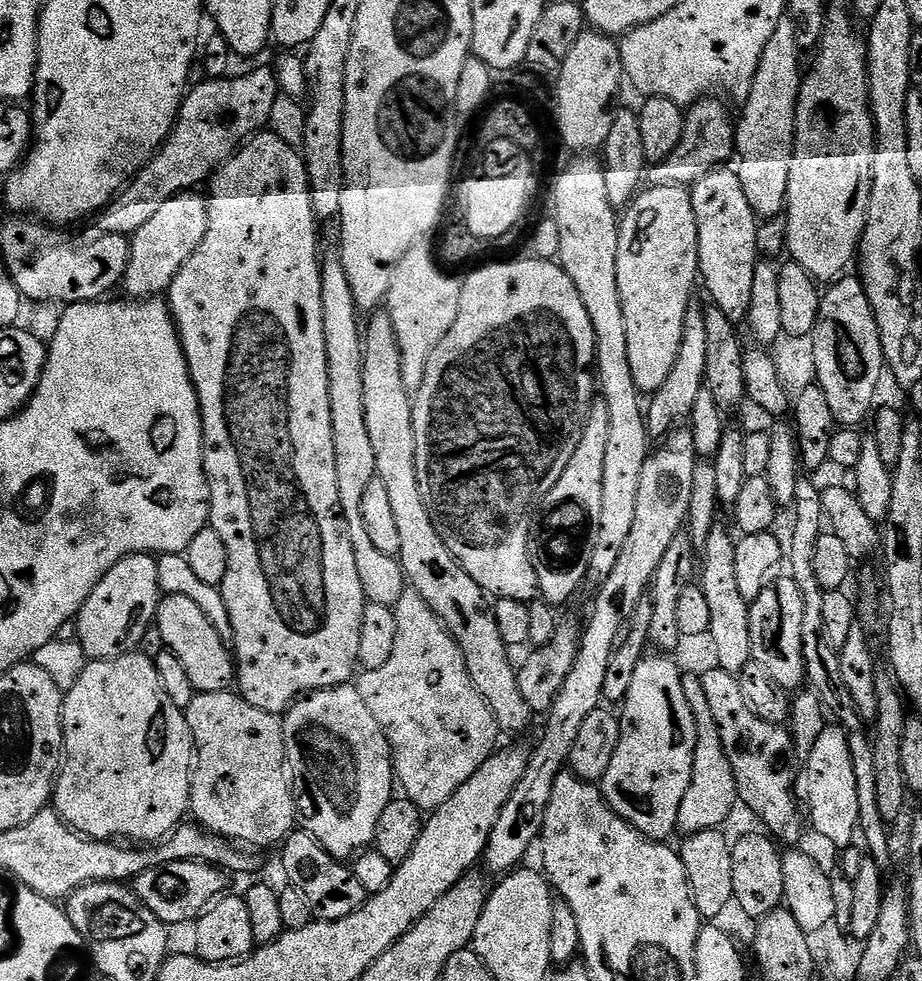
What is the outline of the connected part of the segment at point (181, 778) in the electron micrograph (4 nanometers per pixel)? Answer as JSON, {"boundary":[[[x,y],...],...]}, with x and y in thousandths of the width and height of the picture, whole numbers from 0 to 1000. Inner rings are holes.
{"boundary":[[[149,663],[137,667],[132,671],[97,673],[93,683],[89,683],[85,695],[80,695],[80,699],[69,712],[69,766],[65,785],[61,792],[59,823],[61,829],[75,842],[82,848],[88,848],[90,852],[94,852],[98,856],[125,857],[127,854],[133,854],[139,858],[151,858],[156,862],[165,862],[185,852],[206,828],[210,759],[208,745],[204,739],[204,731],[201,723],[189,720],[189,716],[184,716],[184,707],[180,707],[180,703],[176,699],[176,691],[171,691],[168,672],[164,668],[155,669],[154,666],[155,664]]]}

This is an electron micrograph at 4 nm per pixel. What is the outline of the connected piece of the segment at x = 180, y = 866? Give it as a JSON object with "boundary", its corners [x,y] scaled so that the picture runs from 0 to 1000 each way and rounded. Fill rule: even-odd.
{"boundary":[[[198,877],[184,879],[170,885],[164,885],[148,894],[145,908],[150,916],[177,942],[204,942],[217,937],[219,931],[231,919],[244,912],[248,894],[232,881],[222,881],[220,877]]]}

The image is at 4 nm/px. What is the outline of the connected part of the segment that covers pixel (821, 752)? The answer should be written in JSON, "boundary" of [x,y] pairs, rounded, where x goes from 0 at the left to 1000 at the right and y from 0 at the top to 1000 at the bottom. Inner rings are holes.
{"boundary":[[[895,740],[887,748],[887,756],[874,768],[876,784],[870,791],[876,794],[876,828],[881,831],[881,844],[894,856],[899,856],[908,866],[914,866],[930,855],[933,843],[931,830],[931,797],[926,797],[926,777],[922,773],[920,748],[910,740]]]}

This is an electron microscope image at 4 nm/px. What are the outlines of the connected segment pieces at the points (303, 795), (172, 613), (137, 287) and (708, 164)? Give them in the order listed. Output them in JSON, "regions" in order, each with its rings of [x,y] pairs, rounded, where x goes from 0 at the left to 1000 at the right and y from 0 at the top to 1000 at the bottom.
{"regions":[[[[381,696],[350,701],[326,709],[307,727],[308,773],[315,788],[317,812],[321,814],[323,840],[366,877],[376,878],[396,867],[408,855],[410,834],[427,813],[425,761],[421,759],[410,732],[401,728],[401,720],[393,716],[389,700]]],[[[178,608],[169,623],[167,640],[170,645],[174,643],[174,648],[178,651],[177,660],[181,664],[188,665],[193,671],[193,675],[197,675],[197,679],[214,705],[246,705],[253,700],[256,687],[253,666],[249,664],[248,657],[236,646],[236,642],[232,642],[228,630],[223,630],[223,626],[219,626],[219,618],[215,618],[215,614],[196,608]]],[[[216,195],[195,196],[189,202],[176,206],[171,214],[143,242],[139,254],[141,263],[134,280],[133,297],[144,306],[164,306],[174,304],[187,293],[189,283],[193,283],[193,275],[202,271],[202,267],[219,251],[219,243],[223,243],[223,234],[228,230],[226,204],[216,200]]],[[[760,100],[745,111],[740,141],[735,149],[731,149],[723,163],[708,166],[702,172],[701,183],[706,191],[756,188],[762,179],[770,177],[775,171],[789,168],[795,162],[798,154],[798,126],[795,116],[793,118],[790,115],[789,108],[791,109],[781,100]]]]}

